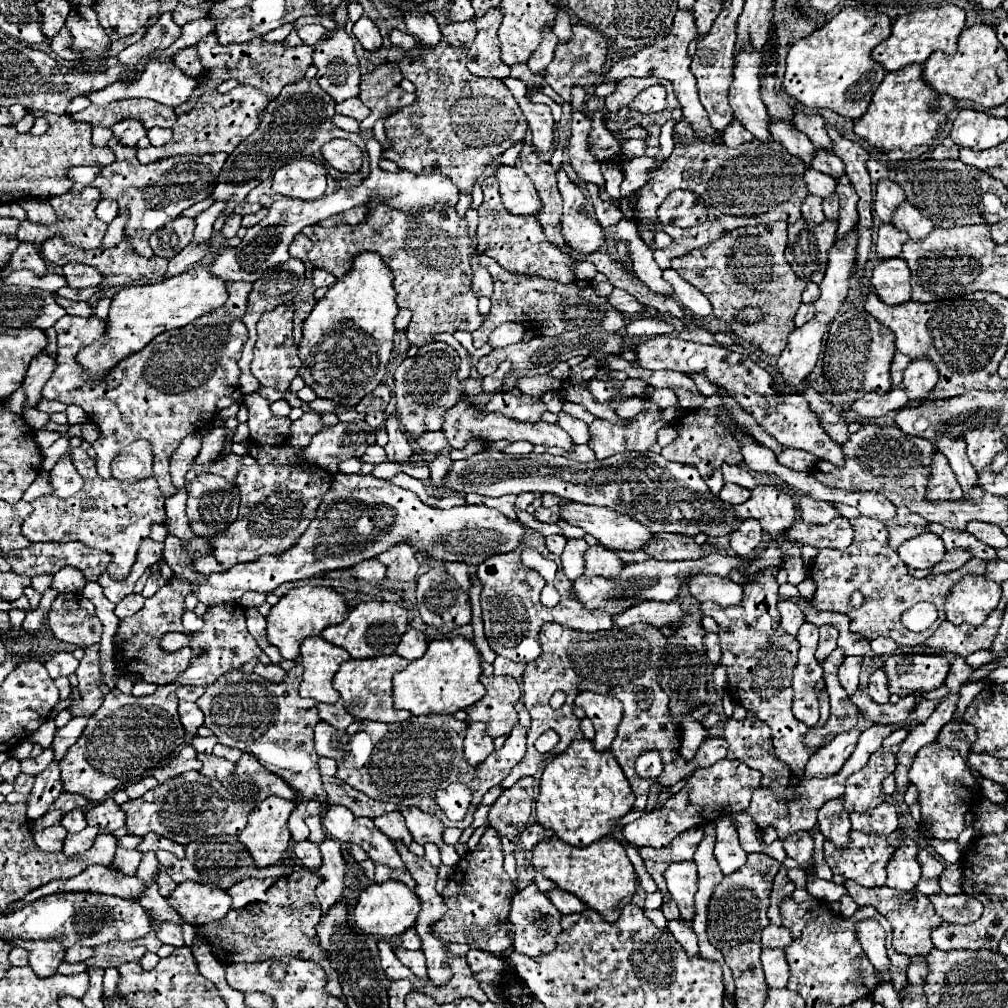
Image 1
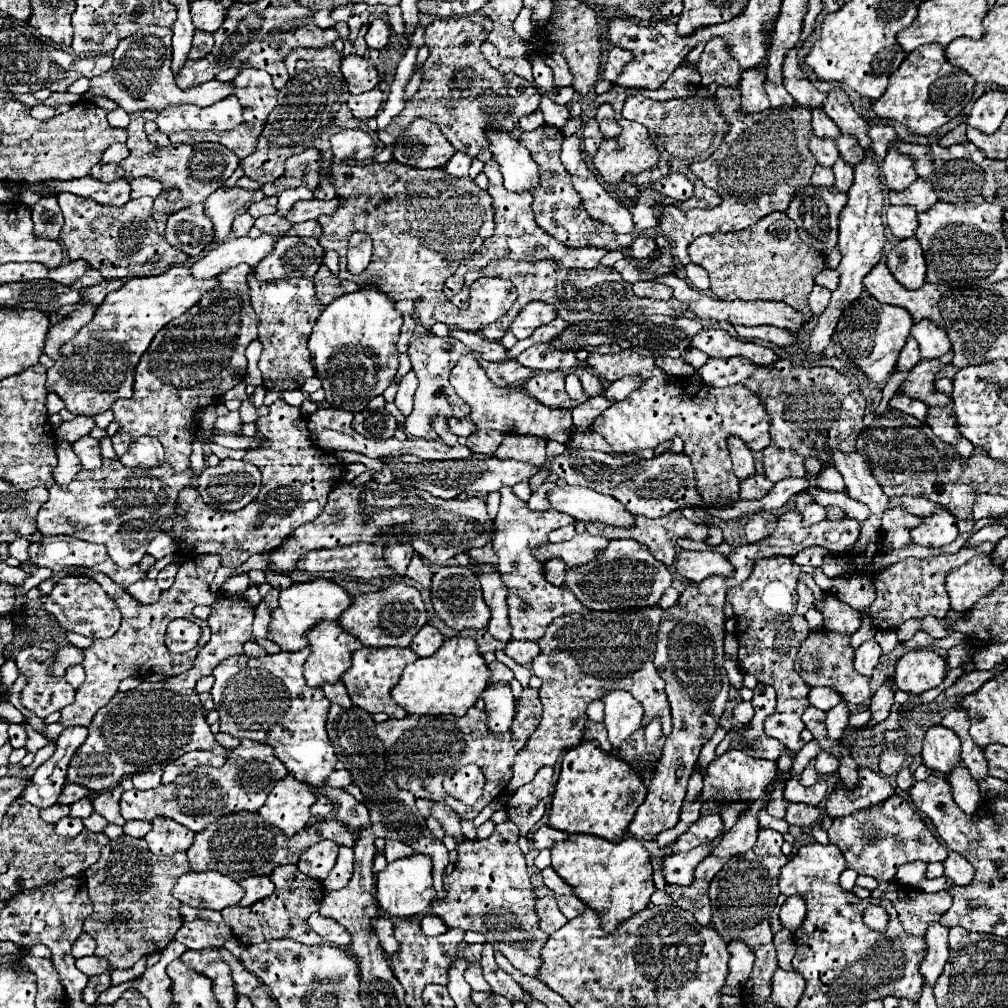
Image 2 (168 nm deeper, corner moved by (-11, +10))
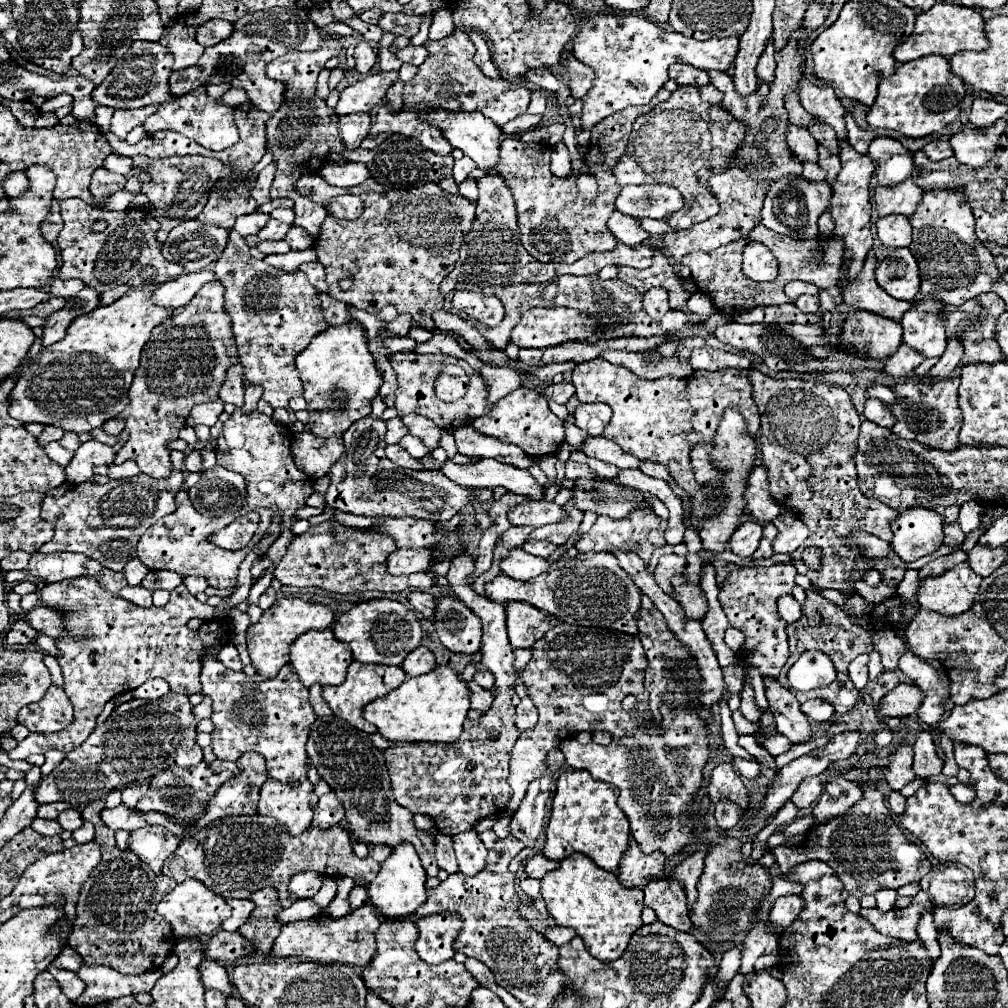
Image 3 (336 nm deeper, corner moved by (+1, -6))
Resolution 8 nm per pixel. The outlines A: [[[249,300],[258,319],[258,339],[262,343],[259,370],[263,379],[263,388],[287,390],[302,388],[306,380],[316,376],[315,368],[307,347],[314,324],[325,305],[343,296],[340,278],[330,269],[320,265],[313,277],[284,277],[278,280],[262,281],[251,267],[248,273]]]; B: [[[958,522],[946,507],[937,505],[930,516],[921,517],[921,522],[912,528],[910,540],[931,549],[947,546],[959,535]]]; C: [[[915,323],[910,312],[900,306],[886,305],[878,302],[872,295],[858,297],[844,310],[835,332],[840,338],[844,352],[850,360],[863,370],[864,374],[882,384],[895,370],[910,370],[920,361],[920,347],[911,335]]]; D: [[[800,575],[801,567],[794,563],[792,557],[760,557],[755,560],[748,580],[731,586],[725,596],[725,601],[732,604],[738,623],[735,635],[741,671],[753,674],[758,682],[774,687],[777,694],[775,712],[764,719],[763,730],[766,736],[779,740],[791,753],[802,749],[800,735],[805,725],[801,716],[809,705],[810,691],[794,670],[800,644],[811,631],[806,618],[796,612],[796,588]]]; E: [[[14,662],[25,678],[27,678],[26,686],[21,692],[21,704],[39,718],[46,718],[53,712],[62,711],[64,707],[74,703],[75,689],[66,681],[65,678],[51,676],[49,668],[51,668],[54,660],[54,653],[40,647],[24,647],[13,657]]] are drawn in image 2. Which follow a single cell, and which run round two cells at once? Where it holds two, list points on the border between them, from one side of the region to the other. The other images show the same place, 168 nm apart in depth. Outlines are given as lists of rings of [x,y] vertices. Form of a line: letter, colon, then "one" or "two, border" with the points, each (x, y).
A: two, border (313, 277), (315, 295), (324, 305)
B: one
C: two, border (910, 335), (906, 338), (895, 361), (896, 368)
D: one
E: one

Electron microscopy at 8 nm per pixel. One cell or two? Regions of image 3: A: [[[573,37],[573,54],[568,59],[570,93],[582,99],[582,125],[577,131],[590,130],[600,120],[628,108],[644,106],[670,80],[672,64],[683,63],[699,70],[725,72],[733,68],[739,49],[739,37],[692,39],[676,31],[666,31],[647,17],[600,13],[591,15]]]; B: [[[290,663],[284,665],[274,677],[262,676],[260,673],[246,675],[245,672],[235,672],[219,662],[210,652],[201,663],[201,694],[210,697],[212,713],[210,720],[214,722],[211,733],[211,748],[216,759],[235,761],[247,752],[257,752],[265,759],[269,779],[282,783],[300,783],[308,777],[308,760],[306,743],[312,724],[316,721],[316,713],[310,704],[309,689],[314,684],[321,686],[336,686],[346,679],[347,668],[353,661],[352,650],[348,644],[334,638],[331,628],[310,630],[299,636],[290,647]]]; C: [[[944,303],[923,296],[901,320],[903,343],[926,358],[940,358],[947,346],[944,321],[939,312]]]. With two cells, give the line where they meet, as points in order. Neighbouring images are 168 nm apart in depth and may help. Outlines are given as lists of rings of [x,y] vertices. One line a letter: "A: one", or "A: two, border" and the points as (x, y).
A: two, border (572, 55), (585, 63), (593, 73), (591, 87), (580, 98)
B: two, border (290, 662), (296, 677), (308, 689)
C: one

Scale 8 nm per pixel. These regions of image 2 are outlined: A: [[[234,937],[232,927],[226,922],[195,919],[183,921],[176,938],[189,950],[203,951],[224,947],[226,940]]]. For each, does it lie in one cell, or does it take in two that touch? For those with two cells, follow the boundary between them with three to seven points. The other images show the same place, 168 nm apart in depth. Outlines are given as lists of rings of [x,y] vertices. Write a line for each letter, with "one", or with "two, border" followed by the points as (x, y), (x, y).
A: one

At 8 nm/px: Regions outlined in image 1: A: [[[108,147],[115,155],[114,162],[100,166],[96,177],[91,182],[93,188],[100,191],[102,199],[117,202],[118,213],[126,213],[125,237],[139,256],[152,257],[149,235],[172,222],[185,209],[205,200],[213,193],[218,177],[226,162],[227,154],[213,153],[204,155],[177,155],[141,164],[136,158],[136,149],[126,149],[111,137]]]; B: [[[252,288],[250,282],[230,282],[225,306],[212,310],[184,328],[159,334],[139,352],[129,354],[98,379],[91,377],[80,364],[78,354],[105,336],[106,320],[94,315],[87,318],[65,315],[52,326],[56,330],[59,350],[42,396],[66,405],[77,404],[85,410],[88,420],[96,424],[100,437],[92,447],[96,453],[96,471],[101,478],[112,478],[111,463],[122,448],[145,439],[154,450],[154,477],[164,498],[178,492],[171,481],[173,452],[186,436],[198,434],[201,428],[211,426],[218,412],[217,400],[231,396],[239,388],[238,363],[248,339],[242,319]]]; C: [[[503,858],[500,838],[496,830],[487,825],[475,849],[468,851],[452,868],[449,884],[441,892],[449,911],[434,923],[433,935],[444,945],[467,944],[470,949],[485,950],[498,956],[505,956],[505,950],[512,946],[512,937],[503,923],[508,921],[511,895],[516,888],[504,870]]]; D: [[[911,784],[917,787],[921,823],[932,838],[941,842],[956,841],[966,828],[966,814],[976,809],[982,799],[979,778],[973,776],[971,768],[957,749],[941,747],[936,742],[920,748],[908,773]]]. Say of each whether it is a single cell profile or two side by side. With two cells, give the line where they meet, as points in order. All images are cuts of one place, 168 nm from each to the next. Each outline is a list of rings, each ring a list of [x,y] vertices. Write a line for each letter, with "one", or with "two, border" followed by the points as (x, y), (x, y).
A: one
B: one
C: one
D: one

